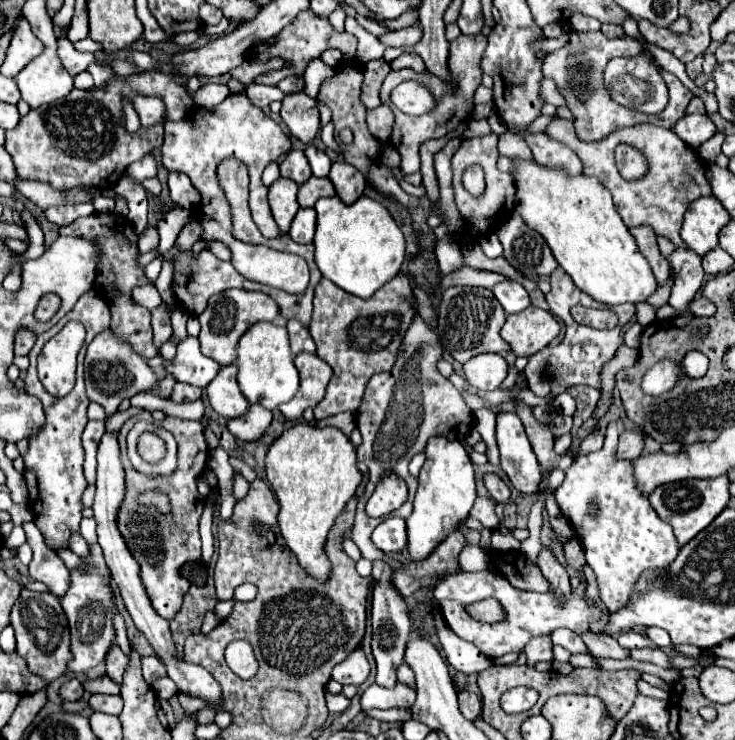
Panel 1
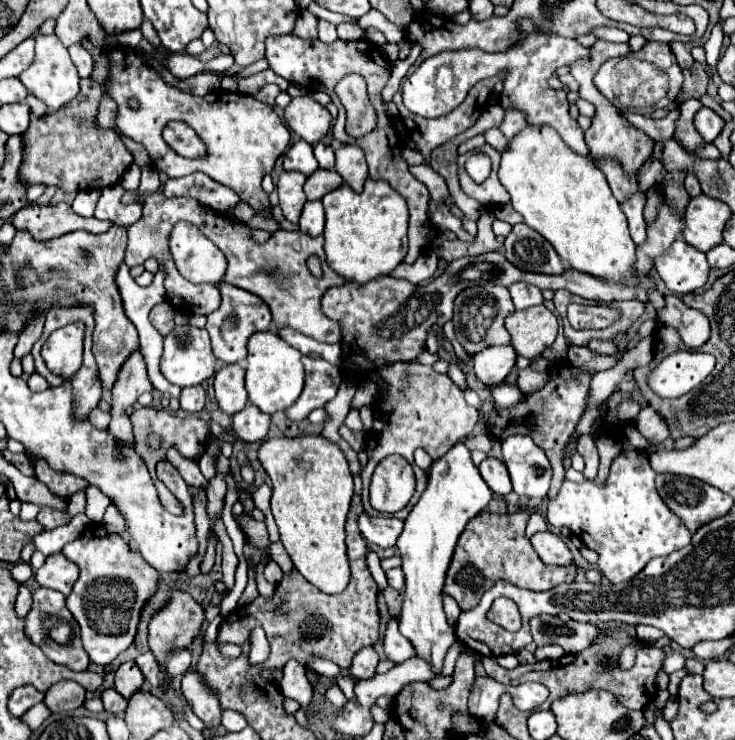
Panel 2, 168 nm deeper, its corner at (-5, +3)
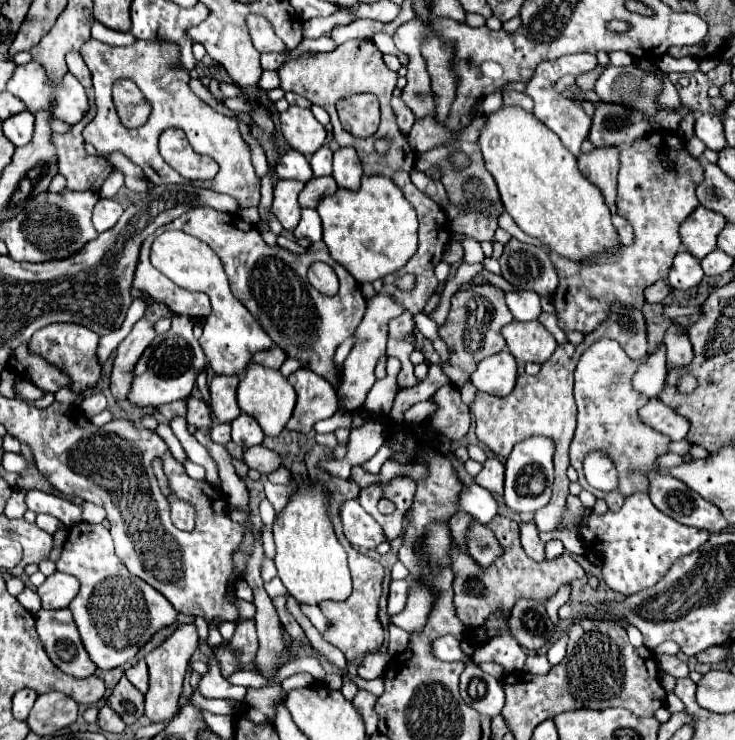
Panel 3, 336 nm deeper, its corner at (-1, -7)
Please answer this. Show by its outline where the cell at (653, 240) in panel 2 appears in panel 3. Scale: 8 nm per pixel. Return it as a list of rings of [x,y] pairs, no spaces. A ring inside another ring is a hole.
[[[657,130],[643,136],[641,140],[635,140],[629,146],[623,146],[619,150],[619,164],[621,166],[619,166],[619,184],[617,184],[617,214],[623,216],[633,226],[635,240],[631,246],[619,246],[619,250],[615,252],[603,252],[599,254],[599,258],[591,262],[575,262],[569,258],[555,260],[557,274],[559,274],[559,288],[553,294],[553,302],[559,312],[557,316],[559,326],[563,330],[579,330],[583,334],[595,330],[595,326],[599,326],[599,322],[603,322],[603,318],[607,316],[607,304],[613,300],[641,308],[645,302],[643,290],[653,282],[667,278],[673,258],[681,246],[679,226],[699,206],[695,190],[705,178],[703,164],[687,152],[685,140],[675,132]]]

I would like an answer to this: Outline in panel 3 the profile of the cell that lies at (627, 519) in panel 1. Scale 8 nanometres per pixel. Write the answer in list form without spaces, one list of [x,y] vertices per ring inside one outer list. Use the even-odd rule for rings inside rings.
[[[643,492],[627,496],[619,512],[607,512],[603,516],[585,510],[581,514],[581,520],[575,520],[567,510],[561,524],[573,526],[589,546],[587,550],[595,552],[599,558],[605,558],[603,578],[607,586],[625,596],[655,586],[669,572],[671,564],[677,558],[691,554],[693,550],[703,546],[703,542],[707,542],[711,536],[707,530],[685,526],[665,516],[651,504],[649,494]]]

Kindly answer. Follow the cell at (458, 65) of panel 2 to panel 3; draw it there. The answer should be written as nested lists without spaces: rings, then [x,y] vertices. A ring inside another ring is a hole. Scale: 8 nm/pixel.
[[[569,54],[565,58],[559,58],[559,60],[553,60],[553,62],[543,62],[537,66],[535,70],[535,76],[527,82],[527,90],[525,94],[531,96],[535,100],[535,108],[533,108],[533,114],[543,122],[547,124],[547,128],[551,128],[563,142],[563,146],[579,156],[581,152],[581,144],[583,140],[589,136],[589,128],[591,128],[591,118],[585,114],[585,110],[575,104],[573,100],[563,100],[563,96],[559,92],[555,92],[555,82],[565,76],[565,74],[585,74],[585,72],[591,72],[593,68],[597,66],[597,58],[591,56],[591,54]]]

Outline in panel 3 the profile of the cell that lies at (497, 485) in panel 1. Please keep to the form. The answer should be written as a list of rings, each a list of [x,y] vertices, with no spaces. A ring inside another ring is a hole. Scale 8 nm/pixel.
[[[489,458],[483,464],[483,470],[477,474],[477,484],[487,488],[489,492],[501,496],[503,494],[503,480],[505,480],[505,466],[497,458]]]

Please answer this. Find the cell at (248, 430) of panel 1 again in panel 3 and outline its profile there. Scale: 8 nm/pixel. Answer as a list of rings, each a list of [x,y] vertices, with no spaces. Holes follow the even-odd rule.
[[[241,414],[241,416],[237,416],[233,422],[231,422],[231,426],[233,426],[233,442],[235,444],[239,444],[239,446],[243,446],[243,448],[251,448],[251,446],[257,446],[257,444],[261,444],[263,442],[263,438],[265,438],[265,434],[263,434],[263,430],[257,426],[257,422],[251,418],[251,416],[247,416],[247,414]]]

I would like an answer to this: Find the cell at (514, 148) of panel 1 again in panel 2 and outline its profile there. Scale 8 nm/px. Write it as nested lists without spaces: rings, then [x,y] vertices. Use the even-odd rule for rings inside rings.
[[[505,112],[505,120],[499,126],[499,130],[503,132],[503,136],[507,140],[513,140],[525,126],[527,126],[527,122],[523,120],[523,114],[519,114],[519,112]]]

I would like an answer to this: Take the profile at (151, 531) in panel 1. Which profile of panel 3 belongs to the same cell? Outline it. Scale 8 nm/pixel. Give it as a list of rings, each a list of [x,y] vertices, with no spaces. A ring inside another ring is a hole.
[[[185,624],[185,626],[179,626],[159,648],[155,648],[151,654],[145,656],[149,676],[151,676],[149,692],[145,694],[145,716],[151,722],[171,720],[179,712],[179,696],[183,692],[183,678],[185,678],[189,660],[199,646],[197,640],[199,636],[195,630],[195,624]]]

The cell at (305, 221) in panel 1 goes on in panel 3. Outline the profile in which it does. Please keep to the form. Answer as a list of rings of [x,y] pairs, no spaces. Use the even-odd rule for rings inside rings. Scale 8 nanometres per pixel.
[[[305,208],[303,214],[301,214],[301,222],[299,226],[293,230],[293,236],[299,240],[299,238],[307,238],[311,242],[319,242],[321,240],[321,218],[317,214],[317,210],[311,210],[311,208]]]

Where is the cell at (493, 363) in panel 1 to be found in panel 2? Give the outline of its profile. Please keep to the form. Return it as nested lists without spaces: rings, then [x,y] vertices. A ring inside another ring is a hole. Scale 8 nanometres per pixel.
[[[489,346],[473,356],[473,368],[477,378],[487,386],[499,386],[515,366],[515,350],[507,346]]]

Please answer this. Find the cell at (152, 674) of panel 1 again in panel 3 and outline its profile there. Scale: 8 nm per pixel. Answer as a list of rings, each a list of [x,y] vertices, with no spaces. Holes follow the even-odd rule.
[[[139,660],[137,664],[129,666],[129,668],[125,670],[125,676],[127,676],[127,680],[129,680],[141,694],[147,694],[149,672],[147,672],[147,666],[145,666],[145,660]]]

